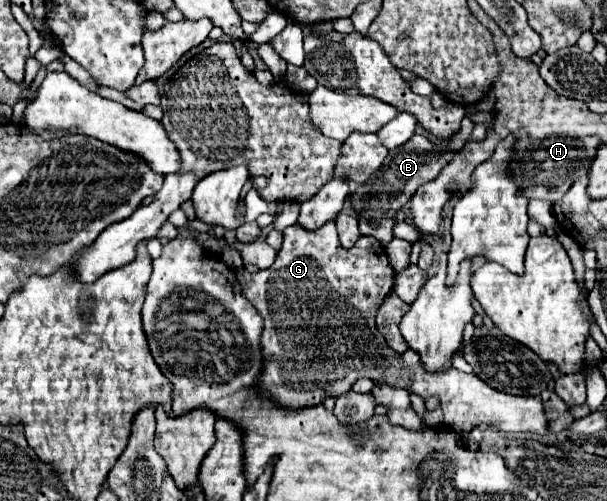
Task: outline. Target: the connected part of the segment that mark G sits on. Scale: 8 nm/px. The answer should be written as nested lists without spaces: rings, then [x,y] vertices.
[[[328,222],[318,230],[306,230],[300,224],[288,226],[284,230],[284,242],[278,252],[276,262],[268,270],[256,274],[242,272],[238,274],[242,294],[252,302],[252,306],[264,318],[264,332],[260,336],[262,350],[262,372],[254,390],[262,396],[268,396],[276,406],[284,410],[304,410],[316,404],[322,404],[326,398],[338,398],[352,390],[358,378],[370,378],[376,384],[388,384],[392,388],[404,388],[412,394],[418,394],[422,400],[436,396],[444,412],[444,424],[452,428],[462,438],[470,434],[472,428],[486,424],[502,432],[536,432],[546,434],[546,416],[540,398],[530,396],[512,396],[490,388],[476,374],[466,374],[454,366],[428,372],[422,364],[420,354],[408,350],[398,354],[388,348],[386,340],[376,328],[376,310],[394,286],[394,270],[386,258],[386,252],[378,240],[372,236],[360,236],[354,248],[344,248],[336,234],[336,224]]]

